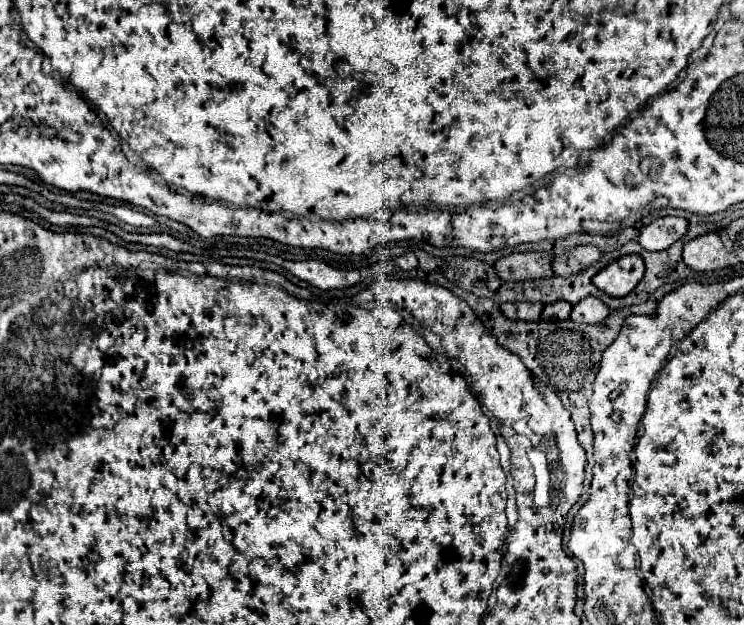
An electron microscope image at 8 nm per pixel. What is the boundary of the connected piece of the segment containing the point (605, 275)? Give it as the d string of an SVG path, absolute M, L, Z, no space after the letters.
M624 255L592 277L594 287L610 297L626 297L642 279L644 261L640 255Z

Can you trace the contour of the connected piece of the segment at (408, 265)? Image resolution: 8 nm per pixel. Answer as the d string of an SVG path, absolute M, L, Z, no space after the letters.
M404 253L404 255L396 257L392 263L394 263L394 267L402 267L404 271L412 271L414 267L418 267L418 261L416 261L414 253Z

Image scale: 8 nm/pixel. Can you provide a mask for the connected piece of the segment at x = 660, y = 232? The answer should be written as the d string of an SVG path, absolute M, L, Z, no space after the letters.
M682 217L654 219L650 225L646 225L640 231L638 243L646 251L664 251L670 245L674 245L686 233L686 229L688 229L688 223Z

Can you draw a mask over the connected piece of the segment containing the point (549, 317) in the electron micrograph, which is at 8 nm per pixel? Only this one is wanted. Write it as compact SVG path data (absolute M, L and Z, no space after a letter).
M566 301L546 305L542 311L542 321L566 321L570 319L570 311L572 311L572 305Z

